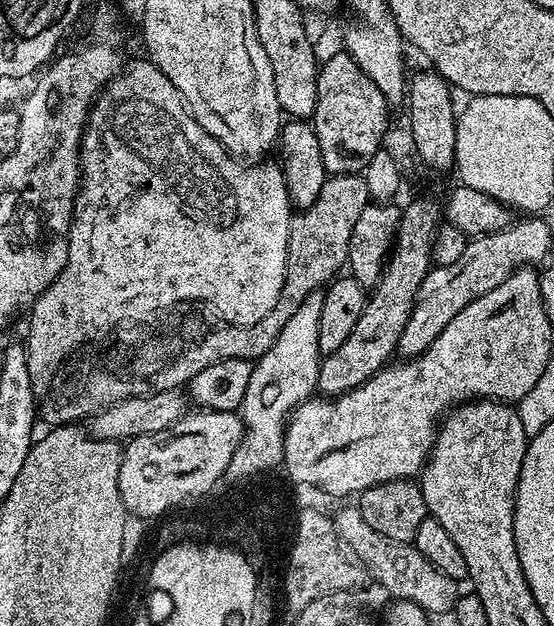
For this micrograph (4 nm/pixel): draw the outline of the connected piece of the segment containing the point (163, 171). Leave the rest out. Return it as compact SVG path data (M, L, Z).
M146 58L139 59L122 68L119 74L100 91L91 104L91 114L87 116L87 126L83 129L83 143L79 146L79 170L81 178L79 191L75 194L75 211L71 214L71 232L67 238L67 260L61 272L41 293L41 297L30 308L31 320L27 323L27 364L29 381L36 396L47 394L56 375L64 363L80 349L86 348L90 339L95 339L106 327L123 323L126 319L143 319L146 315L155 315L166 307L171 307L175 299L204 299L219 310L218 318L234 327L252 327L261 321L277 305L285 281L287 268L287 246L291 232L293 208L285 185L283 168L278 162L259 161L248 165L231 155L209 133L199 128L190 110L179 97L179 90L157 69L157 65Z

